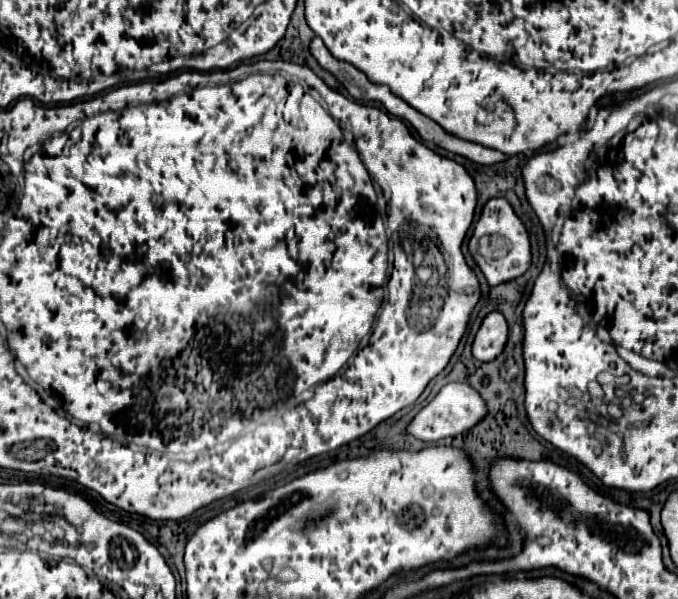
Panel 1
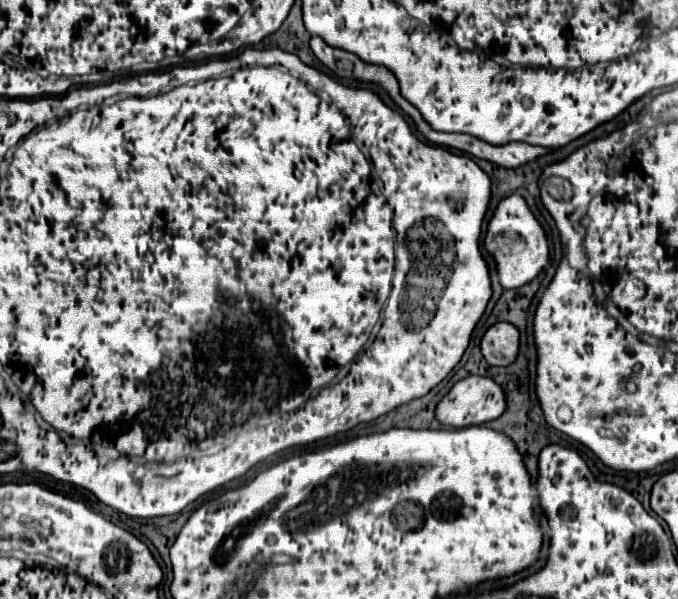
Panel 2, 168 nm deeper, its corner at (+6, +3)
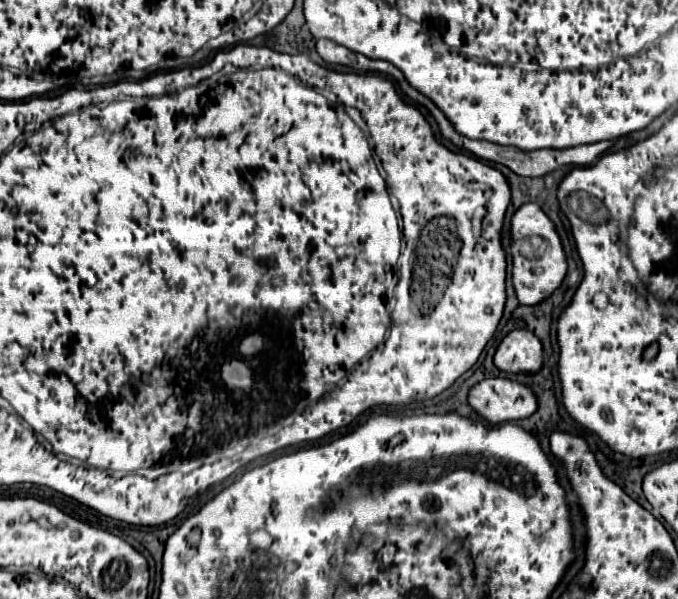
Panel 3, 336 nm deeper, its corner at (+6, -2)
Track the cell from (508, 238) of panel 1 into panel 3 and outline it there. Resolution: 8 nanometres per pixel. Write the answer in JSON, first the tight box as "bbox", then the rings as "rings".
{"bbox":[511,202,569,306],"rings":[[[531,202],[523,204],[515,212],[511,226],[513,226],[511,228],[513,232],[513,244],[511,244],[513,286],[521,304],[535,306],[547,300],[549,296],[553,296],[553,292],[559,290],[559,286],[563,284],[563,278],[567,276],[567,270],[569,270],[567,256],[563,252],[563,244],[561,244],[561,238],[557,234],[553,220],[541,210],[541,206],[531,204]]]}

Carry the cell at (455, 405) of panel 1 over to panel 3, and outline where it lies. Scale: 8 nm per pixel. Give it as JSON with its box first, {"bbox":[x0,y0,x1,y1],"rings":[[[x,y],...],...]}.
{"bbox":[469,378,537,424],"rings":[[[489,378],[471,388],[469,404],[491,424],[501,424],[529,418],[537,410],[537,396],[517,380]]]}

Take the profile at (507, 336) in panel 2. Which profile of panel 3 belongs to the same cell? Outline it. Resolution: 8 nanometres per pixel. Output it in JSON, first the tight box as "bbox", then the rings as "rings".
{"bbox":[493,330,543,374],"rings":[[[513,330],[497,348],[493,362],[509,374],[537,374],[543,368],[543,346],[533,332]]]}

